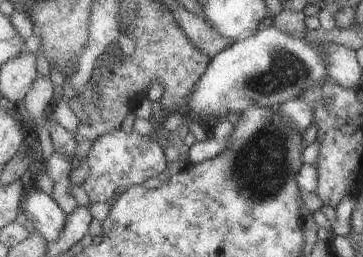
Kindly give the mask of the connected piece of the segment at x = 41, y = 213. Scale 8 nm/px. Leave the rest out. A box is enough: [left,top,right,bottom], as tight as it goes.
[20,184,66,241]

